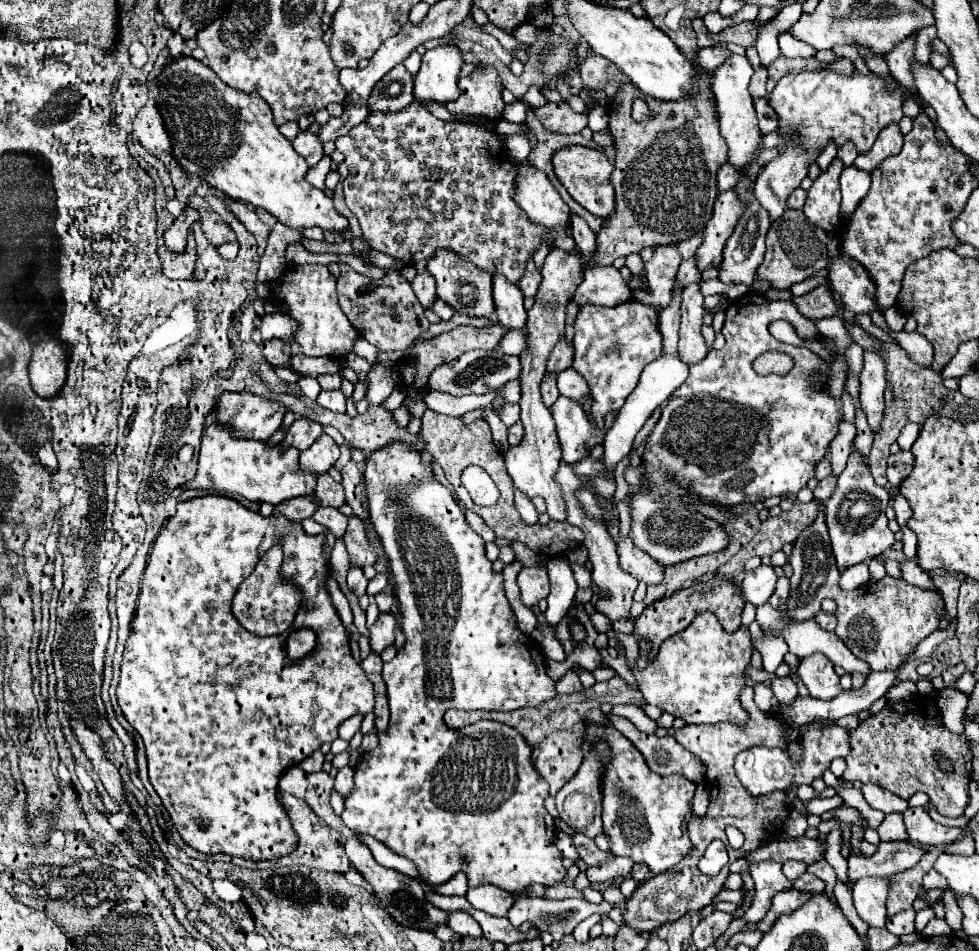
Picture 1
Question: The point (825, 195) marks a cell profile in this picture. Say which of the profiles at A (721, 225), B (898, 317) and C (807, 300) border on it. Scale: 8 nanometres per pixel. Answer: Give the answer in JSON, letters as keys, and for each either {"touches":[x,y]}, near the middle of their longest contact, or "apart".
{"A":"apart","B":"apart","C":"apart"}

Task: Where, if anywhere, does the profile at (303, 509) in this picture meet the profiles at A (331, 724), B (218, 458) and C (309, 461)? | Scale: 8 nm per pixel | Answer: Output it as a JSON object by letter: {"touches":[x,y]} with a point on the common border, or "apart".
{"A":{"touches":[287,518]},"B":{"touches":[293,498]},"C":"apart"}

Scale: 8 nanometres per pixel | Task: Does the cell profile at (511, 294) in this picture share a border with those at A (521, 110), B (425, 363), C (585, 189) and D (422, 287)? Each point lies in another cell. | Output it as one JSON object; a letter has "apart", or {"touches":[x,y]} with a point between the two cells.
{"A":"apart","B":{"touches":[504,325]},"C":"apart","D":"apart"}

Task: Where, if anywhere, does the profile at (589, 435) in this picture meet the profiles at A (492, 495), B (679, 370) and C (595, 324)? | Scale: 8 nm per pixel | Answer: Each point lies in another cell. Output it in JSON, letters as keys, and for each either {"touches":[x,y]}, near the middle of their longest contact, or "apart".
{"A":"apart","B":{"touches":[604,436]},"C":{"touches":[598,427]}}

